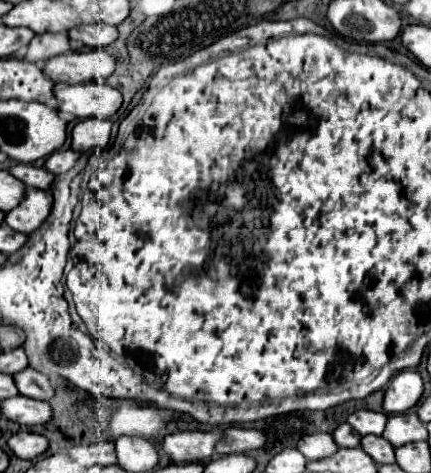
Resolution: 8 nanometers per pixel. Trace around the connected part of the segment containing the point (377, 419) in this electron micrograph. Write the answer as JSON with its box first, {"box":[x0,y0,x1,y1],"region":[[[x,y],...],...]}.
{"box":[347,409,389,435],"region":[[[361,409],[361,411],[355,411],[353,415],[349,415],[347,421],[349,421],[361,435],[381,435],[381,433],[385,431],[387,419],[389,419],[389,417],[387,417],[385,413]]]}

